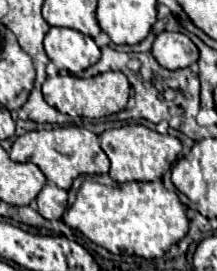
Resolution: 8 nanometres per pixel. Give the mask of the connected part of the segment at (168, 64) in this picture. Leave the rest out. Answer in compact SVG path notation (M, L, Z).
M160 32L152 44L156 62L168 70L188 68L198 60L196 44L178 32Z

